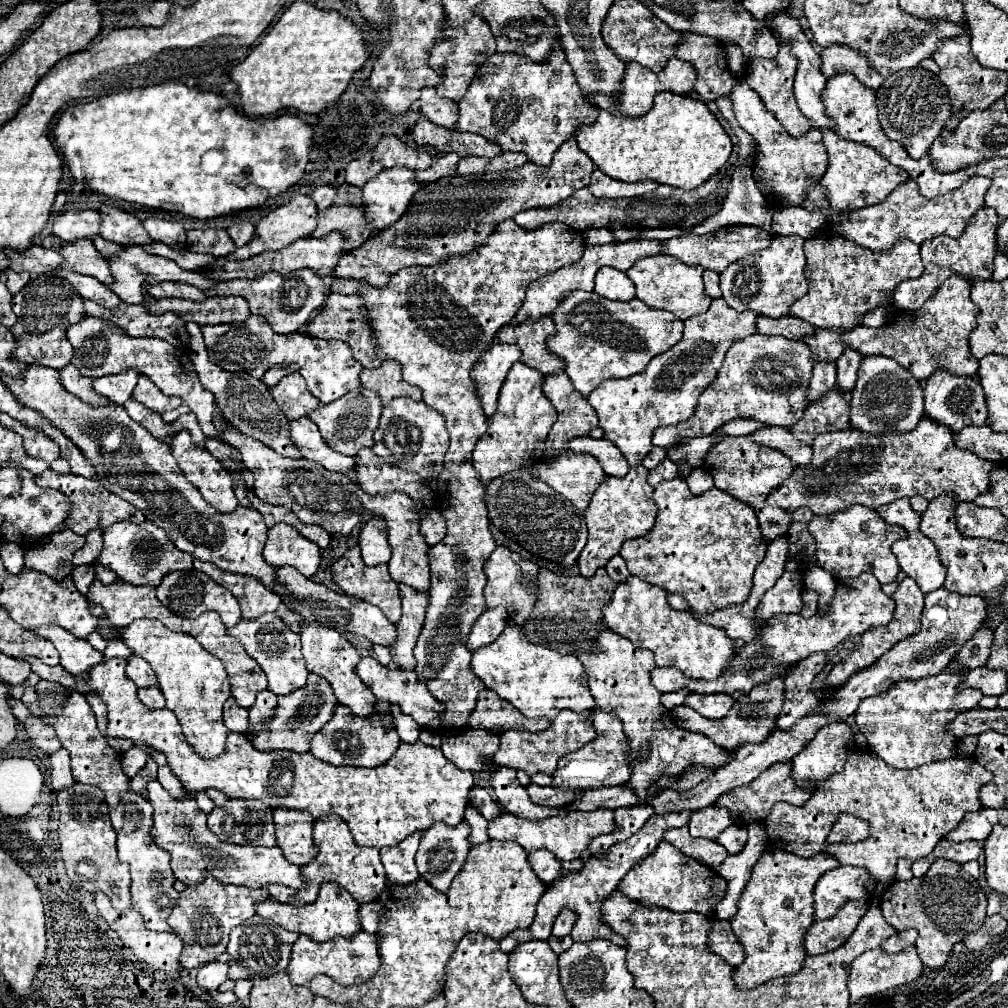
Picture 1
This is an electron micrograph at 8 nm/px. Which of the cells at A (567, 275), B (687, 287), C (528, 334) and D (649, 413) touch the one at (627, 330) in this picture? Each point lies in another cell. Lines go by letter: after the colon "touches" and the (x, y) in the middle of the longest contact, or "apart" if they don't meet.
A: touches (567, 294)
B: touches (659, 308)
C: touches (547, 347)
D: touches (647, 364)

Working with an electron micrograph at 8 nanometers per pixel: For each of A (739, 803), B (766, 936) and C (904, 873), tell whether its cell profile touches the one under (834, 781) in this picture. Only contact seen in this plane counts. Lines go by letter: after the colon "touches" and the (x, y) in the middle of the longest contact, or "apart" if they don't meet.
A: touches (789, 803)
B: touches (805, 857)
C: touches (896, 864)

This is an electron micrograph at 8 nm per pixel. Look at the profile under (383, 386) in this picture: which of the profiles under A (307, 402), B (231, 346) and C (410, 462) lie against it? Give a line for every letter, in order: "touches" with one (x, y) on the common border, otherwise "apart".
A: apart
B: touches (359, 378)
C: touches (402, 396)

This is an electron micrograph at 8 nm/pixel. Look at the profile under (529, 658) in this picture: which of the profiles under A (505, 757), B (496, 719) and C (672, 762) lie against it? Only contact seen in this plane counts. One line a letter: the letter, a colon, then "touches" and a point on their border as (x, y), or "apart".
A: touches (572, 710)
B: touches (516, 707)
C: touches (587, 680)

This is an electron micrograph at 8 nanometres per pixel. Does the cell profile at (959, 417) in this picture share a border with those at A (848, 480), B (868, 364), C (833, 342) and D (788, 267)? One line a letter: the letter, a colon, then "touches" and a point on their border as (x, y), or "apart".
A: touches (940, 423)
B: touches (923, 399)
C: touches (950, 372)
D: apart

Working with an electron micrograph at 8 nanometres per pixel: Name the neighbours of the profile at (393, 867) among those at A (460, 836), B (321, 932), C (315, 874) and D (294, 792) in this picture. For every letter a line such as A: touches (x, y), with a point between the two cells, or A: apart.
A: touches (415, 854)
B: apart
C: touches (383, 865)
D: touches (400, 841)

